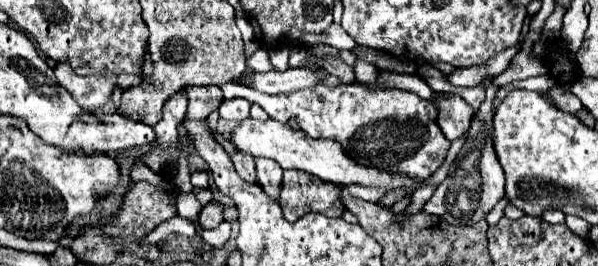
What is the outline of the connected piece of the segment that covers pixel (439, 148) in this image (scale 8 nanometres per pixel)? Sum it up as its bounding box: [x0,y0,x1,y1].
[219,82,451,180]

